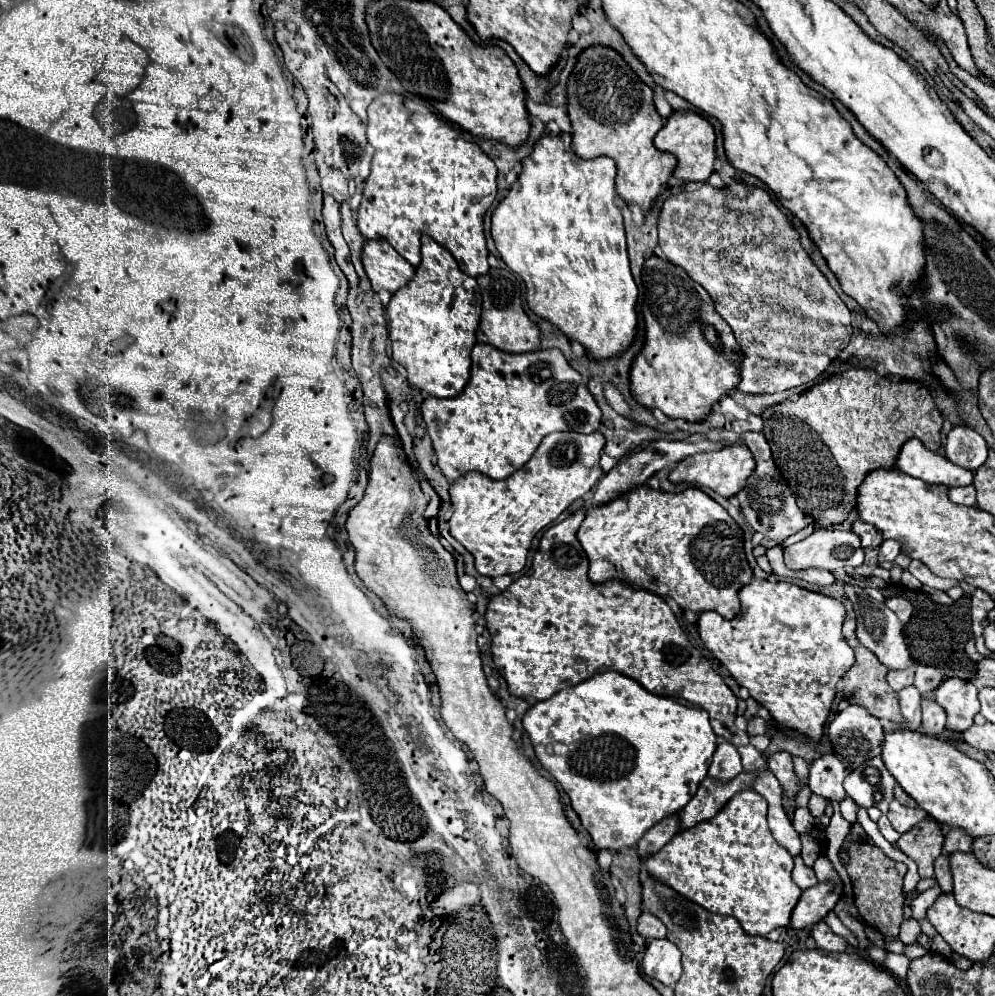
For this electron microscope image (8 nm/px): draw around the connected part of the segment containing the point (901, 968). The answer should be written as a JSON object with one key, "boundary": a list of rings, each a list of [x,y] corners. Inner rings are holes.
{"boundary":[[[887,953],[885,961],[883,961],[883,967],[893,973],[897,979],[905,979],[905,973],[907,973],[907,965],[909,965],[909,959],[905,955],[895,955],[895,953]]]}

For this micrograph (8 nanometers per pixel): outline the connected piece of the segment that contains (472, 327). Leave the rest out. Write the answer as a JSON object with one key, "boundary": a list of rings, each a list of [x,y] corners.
{"boundary":[[[429,235],[421,237],[421,263],[415,271],[415,277],[401,289],[397,289],[385,307],[389,321],[389,341],[391,341],[391,359],[405,367],[407,381],[415,385],[419,391],[431,397],[457,397],[467,381],[471,369],[471,349],[477,343],[475,331],[479,327],[481,317],[481,295],[477,281],[465,275],[453,255],[433,241]]]}

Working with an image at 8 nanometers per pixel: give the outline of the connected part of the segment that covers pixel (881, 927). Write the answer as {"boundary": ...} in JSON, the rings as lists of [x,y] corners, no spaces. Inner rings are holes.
{"boundary":[[[853,843],[849,847],[849,863],[847,875],[853,883],[853,895],[857,903],[859,917],[873,929],[881,931],[883,935],[897,937],[899,925],[903,921],[903,877],[907,867],[903,863],[891,861],[881,849],[871,843]]]}

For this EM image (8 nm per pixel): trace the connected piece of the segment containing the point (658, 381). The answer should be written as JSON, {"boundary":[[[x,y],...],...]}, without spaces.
{"boundary":[[[653,255],[653,257],[649,257],[649,259],[645,261],[643,275],[647,277],[647,279],[643,279],[643,283],[645,283],[645,287],[647,287],[647,295],[645,295],[645,299],[643,299],[643,317],[645,317],[647,333],[645,333],[645,347],[643,347],[643,351],[641,351],[641,353],[635,357],[635,361],[633,361],[633,369],[631,369],[631,393],[633,393],[635,401],[641,403],[643,407],[647,407],[647,409],[655,409],[655,407],[657,407],[659,411],[663,411],[663,413],[665,413],[667,417],[671,417],[671,419],[703,421],[703,419],[711,413],[713,405],[717,405],[717,403],[721,401],[721,397],[729,395],[729,393],[737,387],[737,383],[739,383],[739,379],[741,379],[741,377],[739,377],[739,367],[737,367],[737,363],[741,363],[741,351],[737,351],[737,341],[735,341],[735,337],[733,337],[733,331],[731,331],[731,327],[725,323],[725,319],[721,319],[719,313],[715,311],[709,293],[707,293],[701,285],[697,285],[681,267],[671,265],[671,263],[665,263],[665,261],[661,261],[659,257]]]}

